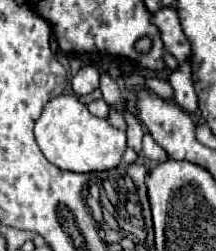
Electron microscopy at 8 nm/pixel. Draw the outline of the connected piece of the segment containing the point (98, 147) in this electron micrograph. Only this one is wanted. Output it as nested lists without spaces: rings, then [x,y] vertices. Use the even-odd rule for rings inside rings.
[[[61,94],[47,102],[35,122],[35,140],[45,158],[59,170],[69,172],[103,172],[117,168],[127,148],[125,132],[113,128],[107,120],[93,116],[75,94]]]

